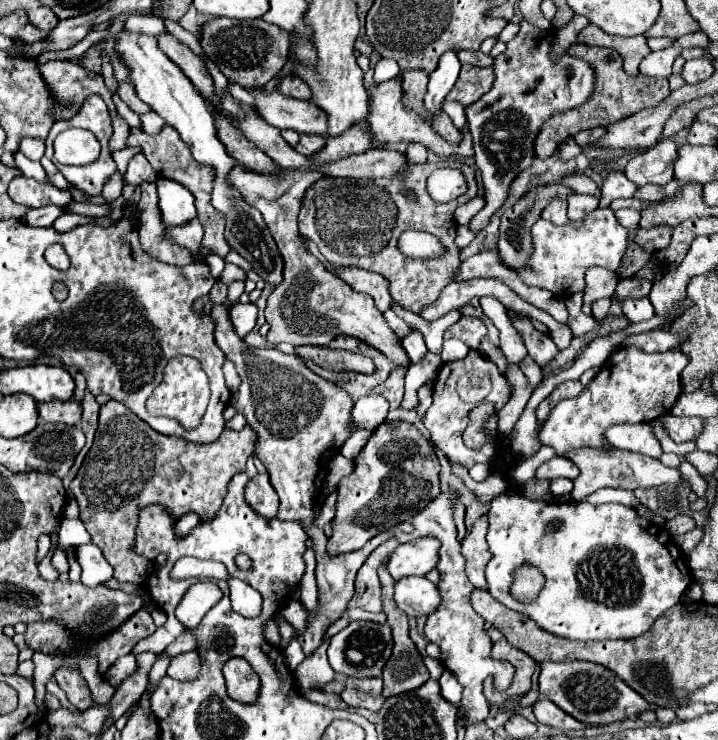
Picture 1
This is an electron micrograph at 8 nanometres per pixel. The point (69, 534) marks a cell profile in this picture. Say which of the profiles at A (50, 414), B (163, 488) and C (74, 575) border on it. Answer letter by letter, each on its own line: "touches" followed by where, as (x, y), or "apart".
A: apart
B: touches (86, 529)
C: touches (69, 545)

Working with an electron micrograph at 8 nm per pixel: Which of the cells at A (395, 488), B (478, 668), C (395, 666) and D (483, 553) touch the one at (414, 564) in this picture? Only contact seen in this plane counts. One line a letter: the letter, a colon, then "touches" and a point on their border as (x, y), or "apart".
A: apart
B: touches (433, 538)
C: touches (388, 572)
D: apart

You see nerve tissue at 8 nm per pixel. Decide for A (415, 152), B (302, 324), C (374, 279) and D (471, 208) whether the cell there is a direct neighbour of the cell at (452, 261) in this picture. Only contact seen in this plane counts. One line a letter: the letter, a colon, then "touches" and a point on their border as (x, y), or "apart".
A: touches (418, 162)
B: touches (300, 206)
C: touches (370, 271)
D: touches (458, 206)

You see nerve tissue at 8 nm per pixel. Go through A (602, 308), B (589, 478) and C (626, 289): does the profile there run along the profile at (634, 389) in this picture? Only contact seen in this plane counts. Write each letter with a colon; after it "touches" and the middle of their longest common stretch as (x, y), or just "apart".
A: apart
B: touches (590, 447)
C: apart

